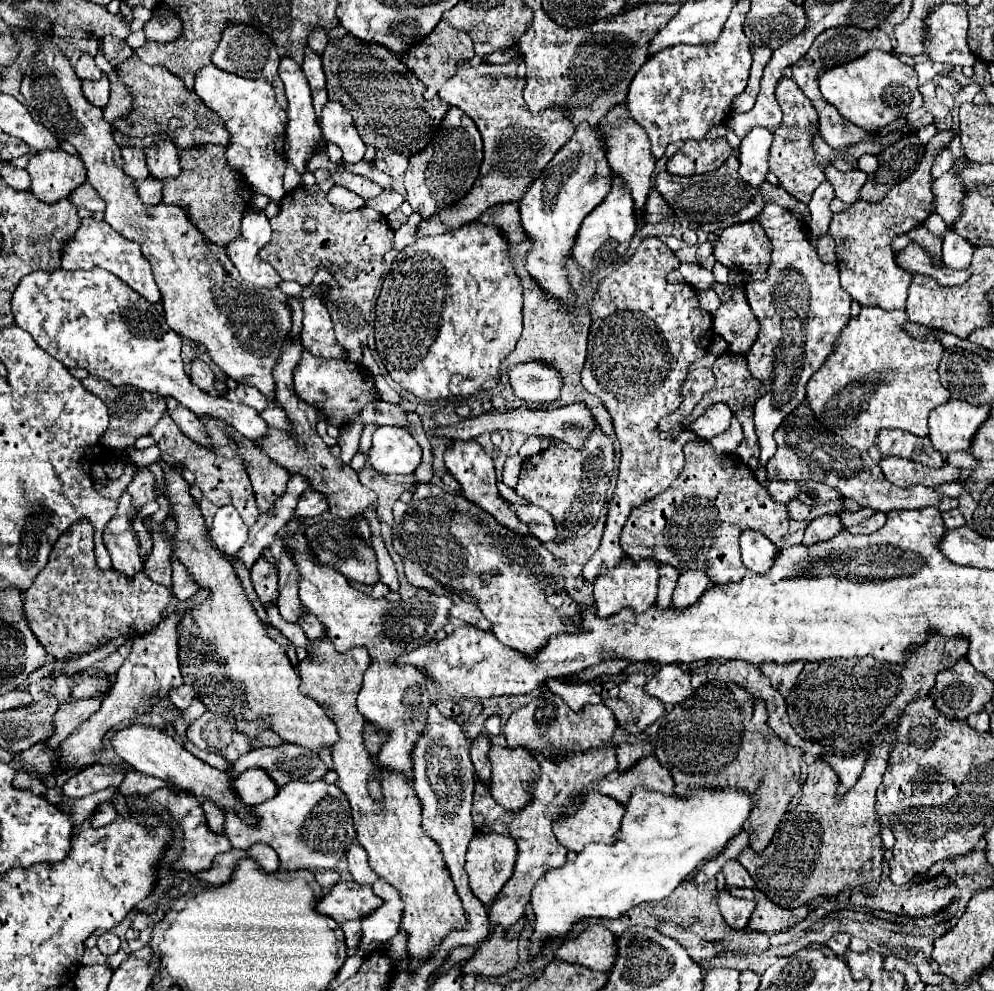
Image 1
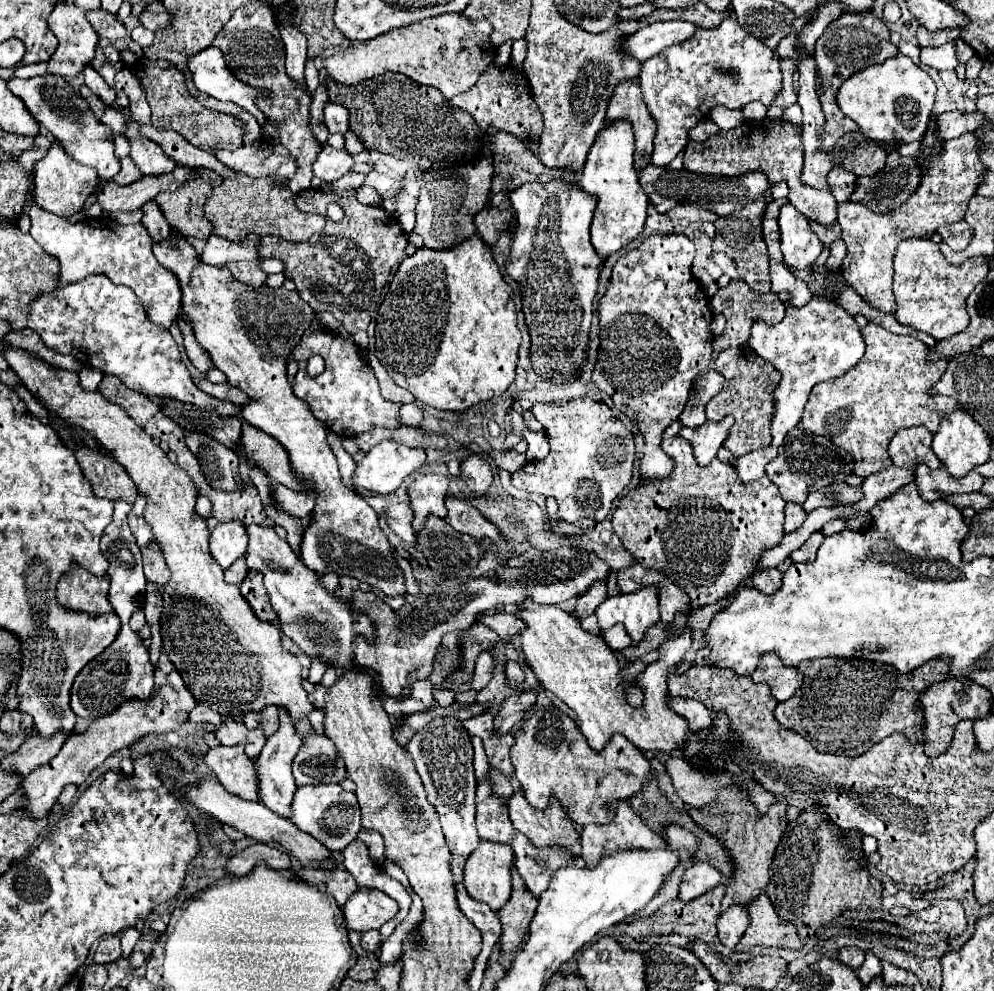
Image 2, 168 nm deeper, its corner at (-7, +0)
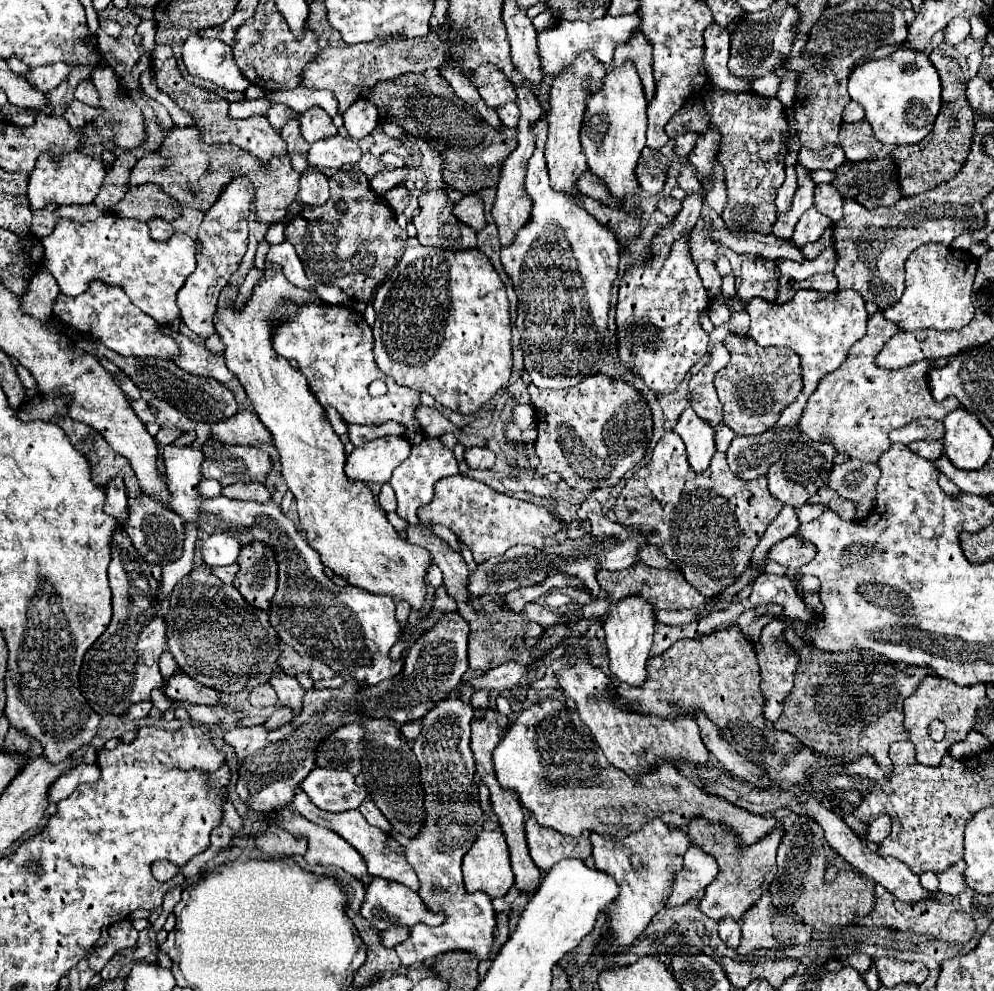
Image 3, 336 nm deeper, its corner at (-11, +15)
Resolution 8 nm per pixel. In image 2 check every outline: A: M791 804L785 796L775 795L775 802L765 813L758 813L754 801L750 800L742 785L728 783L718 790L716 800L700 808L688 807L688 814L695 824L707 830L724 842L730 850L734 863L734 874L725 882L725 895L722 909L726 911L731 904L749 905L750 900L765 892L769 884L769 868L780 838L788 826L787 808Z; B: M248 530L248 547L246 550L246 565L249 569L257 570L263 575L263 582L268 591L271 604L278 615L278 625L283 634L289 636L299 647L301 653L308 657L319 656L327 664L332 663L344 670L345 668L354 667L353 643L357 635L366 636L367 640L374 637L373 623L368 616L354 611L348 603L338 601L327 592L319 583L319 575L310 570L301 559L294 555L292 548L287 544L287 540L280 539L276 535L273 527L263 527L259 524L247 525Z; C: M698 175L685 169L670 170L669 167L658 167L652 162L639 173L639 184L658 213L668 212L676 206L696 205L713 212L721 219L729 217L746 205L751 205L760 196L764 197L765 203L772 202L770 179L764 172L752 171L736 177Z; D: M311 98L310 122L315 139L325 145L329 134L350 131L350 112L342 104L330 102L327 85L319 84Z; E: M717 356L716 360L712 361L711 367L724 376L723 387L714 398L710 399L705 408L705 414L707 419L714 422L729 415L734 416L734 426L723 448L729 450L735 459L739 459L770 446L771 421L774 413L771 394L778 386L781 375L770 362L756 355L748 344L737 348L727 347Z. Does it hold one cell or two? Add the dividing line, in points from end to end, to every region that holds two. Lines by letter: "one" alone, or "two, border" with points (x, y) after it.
A: one
B: one
C: one
D: two, border (330, 102), (323, 108), (322, 117), (323, 124), (329, 133)
E: one

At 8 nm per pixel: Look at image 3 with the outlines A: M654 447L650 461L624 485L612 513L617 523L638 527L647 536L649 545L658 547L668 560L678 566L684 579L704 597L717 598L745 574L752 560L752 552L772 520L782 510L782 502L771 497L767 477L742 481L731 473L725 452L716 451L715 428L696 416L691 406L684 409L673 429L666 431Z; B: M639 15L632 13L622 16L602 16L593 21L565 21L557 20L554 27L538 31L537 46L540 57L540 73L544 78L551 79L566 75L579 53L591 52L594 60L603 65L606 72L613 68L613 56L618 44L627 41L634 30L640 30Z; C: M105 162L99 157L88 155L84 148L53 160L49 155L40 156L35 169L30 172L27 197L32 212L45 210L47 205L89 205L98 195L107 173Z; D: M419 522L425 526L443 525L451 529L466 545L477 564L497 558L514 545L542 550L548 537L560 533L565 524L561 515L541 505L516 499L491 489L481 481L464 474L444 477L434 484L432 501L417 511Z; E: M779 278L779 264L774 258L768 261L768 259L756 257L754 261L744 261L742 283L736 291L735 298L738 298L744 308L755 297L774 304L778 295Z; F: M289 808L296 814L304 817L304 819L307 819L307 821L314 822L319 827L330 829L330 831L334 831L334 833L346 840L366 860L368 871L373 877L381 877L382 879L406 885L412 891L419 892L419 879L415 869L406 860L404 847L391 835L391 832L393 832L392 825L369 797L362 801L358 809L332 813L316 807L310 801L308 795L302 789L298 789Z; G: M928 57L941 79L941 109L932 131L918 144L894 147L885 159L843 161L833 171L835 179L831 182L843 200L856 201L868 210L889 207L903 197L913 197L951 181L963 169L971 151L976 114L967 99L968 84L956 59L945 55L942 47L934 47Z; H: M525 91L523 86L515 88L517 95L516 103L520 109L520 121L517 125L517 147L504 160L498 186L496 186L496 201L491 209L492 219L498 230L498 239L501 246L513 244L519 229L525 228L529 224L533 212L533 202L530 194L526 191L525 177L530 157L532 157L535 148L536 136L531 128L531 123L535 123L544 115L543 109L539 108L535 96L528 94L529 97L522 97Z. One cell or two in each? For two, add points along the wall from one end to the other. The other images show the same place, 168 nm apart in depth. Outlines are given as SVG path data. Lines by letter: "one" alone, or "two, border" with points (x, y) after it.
A: two, border (671, 431), (681, 440), (687, 463), (696, 472), (708, 466), (716, 451)
B: one
C: one
D: one
E: one
F: two, border (358, 809), (369, 824), (390, 833)
G: two, border (889, 156), (896, 168), (899, 191), (902, 197)
H: one

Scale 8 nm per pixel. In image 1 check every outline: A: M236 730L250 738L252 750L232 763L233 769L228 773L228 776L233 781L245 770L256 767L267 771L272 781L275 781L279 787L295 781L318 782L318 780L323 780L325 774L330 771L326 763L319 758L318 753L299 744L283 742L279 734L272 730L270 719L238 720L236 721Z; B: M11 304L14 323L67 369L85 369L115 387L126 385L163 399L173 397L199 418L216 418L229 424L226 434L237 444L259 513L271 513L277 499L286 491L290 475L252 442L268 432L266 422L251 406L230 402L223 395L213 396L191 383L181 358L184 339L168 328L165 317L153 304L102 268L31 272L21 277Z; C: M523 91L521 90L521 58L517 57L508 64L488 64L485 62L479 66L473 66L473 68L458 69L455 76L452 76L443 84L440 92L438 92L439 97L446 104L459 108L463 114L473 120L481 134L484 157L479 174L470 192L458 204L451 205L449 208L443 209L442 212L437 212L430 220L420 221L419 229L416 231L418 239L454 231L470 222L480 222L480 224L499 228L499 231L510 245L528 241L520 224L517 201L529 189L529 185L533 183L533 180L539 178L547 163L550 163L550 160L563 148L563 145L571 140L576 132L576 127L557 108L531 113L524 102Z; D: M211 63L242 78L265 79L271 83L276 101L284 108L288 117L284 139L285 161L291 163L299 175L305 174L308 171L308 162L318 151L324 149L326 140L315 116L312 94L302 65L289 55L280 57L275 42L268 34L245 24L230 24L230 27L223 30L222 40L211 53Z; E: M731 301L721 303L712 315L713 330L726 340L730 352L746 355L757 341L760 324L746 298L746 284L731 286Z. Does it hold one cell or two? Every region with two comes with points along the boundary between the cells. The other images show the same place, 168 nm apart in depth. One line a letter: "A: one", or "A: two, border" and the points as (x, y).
A: two, border (283, 742), (276, 746), (260, 746), (252, 749)
B: two, border (229, 427), (231, 426), (240, 434), (252, 440)
C: two, border (516, 202), (507, 201), (491, 205), (476, 221)
D: two, border (280, 57), (277, 72), (286, 97), (285, 109)
E: one

